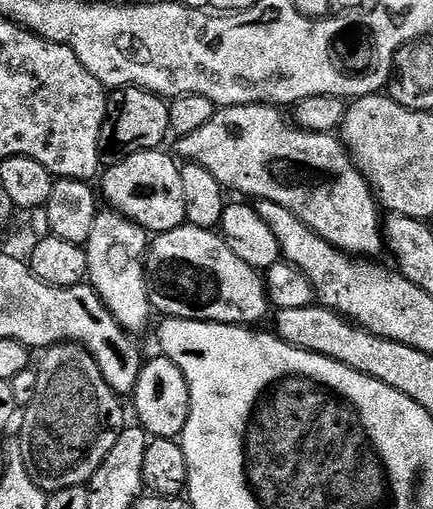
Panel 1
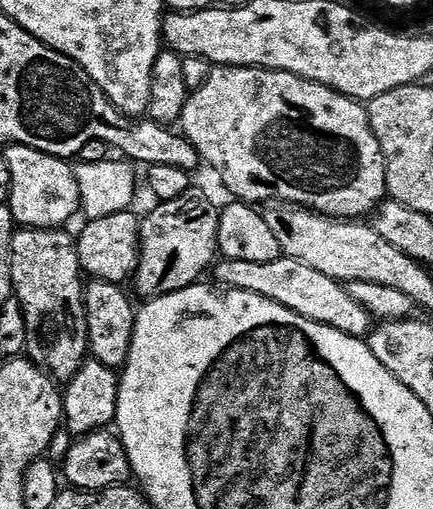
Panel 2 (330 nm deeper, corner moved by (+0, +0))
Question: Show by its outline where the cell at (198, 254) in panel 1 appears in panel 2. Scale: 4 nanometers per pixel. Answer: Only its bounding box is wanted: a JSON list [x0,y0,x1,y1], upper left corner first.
[215,258,374,338]

